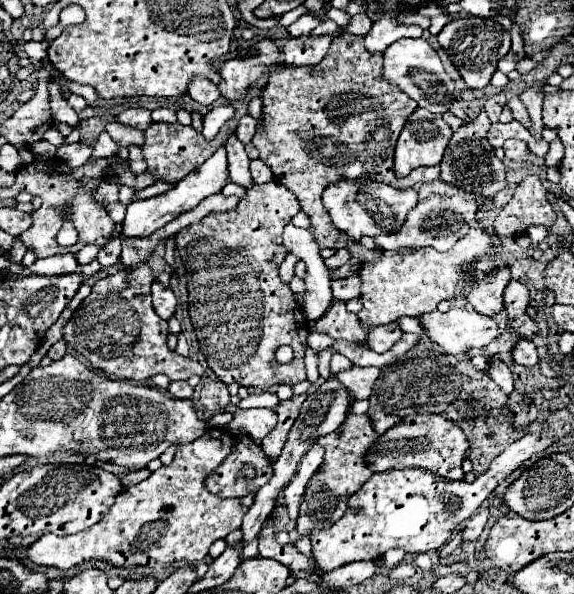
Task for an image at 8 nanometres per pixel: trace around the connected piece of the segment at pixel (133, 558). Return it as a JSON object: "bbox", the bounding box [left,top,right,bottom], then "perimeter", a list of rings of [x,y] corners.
{"bbox":[26,429,248,569],"perimeter":[[[208,429],[200,439],[192,441],[188,445],[178,445],[172,465],[160,467],[148,479],[140,481],[138,485],[130,485],[130,487],[122,489],[120,495],[116,497],[114,505],[106,513],[106,517],[102,517],[96,525],[92,525],[80,533],[66,535],[66,537],[42,535],[34,545],[28,547],[26,557],[36,565],[58,567],[58,569],[72,569],[84,561],[90,561],[90,559],[106,561],[106,563],[110,563],[114,567],[122,567],[122,569],[134,569],[138,565],[150,565],[150,567],[158,565],[158,569],[162,569],[162,567],[170,567],[174,561],[182,561],[182,559],[190,561],[190,563],[202,561],[208,555],[210,545],[218,539],[224,539],[234,529],[238,529],[242,523],[242,517],[248,511],[246,507],[242,507],[238,503],[238,499],[220,499],[204,487],[204,479],[208,477],[208,473],[212,473],[226,459],[226,455],[232,451],[232,447],[234,447],[234,437],[226,429]]]}

